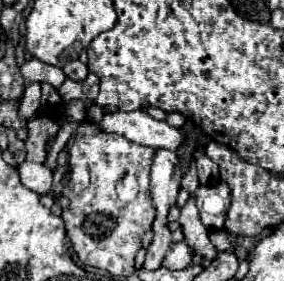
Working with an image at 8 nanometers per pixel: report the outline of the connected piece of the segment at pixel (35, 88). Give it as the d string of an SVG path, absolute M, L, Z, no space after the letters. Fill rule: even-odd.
M31 83L25 89L23 99L19 101L19 115L25 119L31 119L39 109L39 105L41 105L41 83Z

